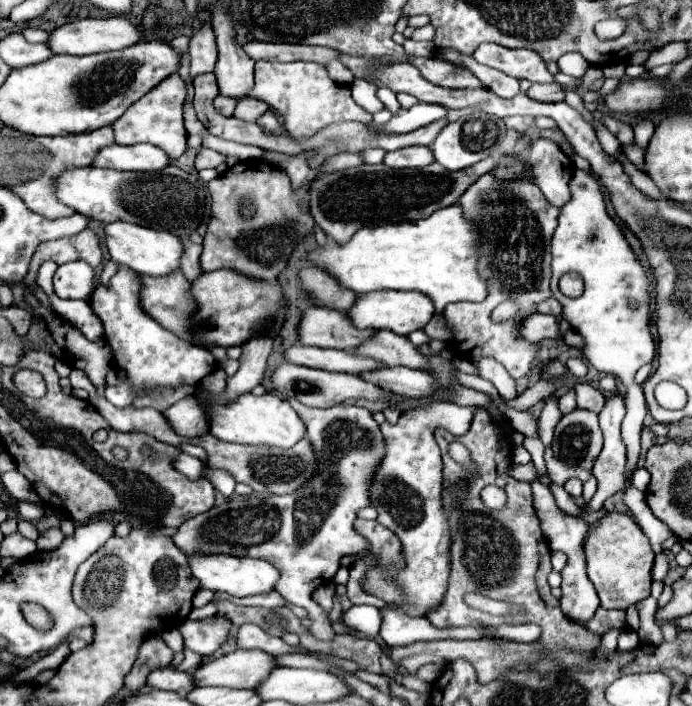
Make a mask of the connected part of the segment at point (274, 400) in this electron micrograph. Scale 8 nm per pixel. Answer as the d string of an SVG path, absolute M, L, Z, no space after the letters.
M266 392L262 396L242 394L232 404L212 404L210 406L210 434L224 442L272 446L272 448L292 448L298 440L306 436L306 426L302 424L296 410L286 398Z

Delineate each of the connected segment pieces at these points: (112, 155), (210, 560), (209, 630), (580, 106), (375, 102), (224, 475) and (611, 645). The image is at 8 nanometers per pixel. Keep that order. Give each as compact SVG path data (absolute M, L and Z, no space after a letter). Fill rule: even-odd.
M112 144L98 152L94 166L98 168L114 168L114 170L130 170L130 172L150 172L162 170L172 164L172 158L152 144L134 144L120 146Z
M192 556L190 558L192 574L200 580L200 588L208 588L214 592L228 592L232 596L252 596L252 594L264 594L272 592L274 584L278 582L278 568L274 568L266 560L254 560L254 558L236 558L236 556Z
M206 618L206 620L184 620L178 630L184 636L184 646L200 656L210 656L214 650L222 646L228 636L230 622L220 618Z
M566 91L565 94L565 99L564 101L571 106L572 108L576 109L577 111L579 111L581 113L581 115L583 116L583 118L589 122L590 124L592 124L593 121L593 115L590 111L588 111L585 107L584 107L584 102L581 99L581 97L573 92L573 91Z
M354 80L354 84L352 84L352 96L354 96L354 100L362 108L366 108L368 112L372 112L372 114L384 110L384 104L378 100L376 90L378 90L378 86L370 84L368 80Z
M206 466L206 476L204 476L218 492L229 498L234 492L234 486L236 486L236 480L230 478L230 474L226 470L214 470L214 468L208 468Z
M610 628L610 632L606 632L606 636L602 636L602 652L612 652L616 648L616 640L618 640L618 628Z

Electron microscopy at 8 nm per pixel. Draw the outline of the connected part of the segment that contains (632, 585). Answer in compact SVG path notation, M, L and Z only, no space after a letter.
M612 512L606 518L602 518L590 530L584 550L588 562L588 576L596 586L602 608L626 610L628 606L650 596L650 584L652 584L650 570L656 554L648 538L642 534L642 530L638 528L638 524L630 514Z

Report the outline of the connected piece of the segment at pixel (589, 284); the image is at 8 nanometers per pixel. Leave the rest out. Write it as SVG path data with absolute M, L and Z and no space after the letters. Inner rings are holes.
M576 170L572 180L570 180L570 192L572 192L572 198L562 208L560 218L558 218L558 228L556 228L554 238L552 238L552 286L550 286L552 296L558 302L562 302L562 314L570 322L570 326L578 334L584 336L584 340L586 340L586 350L584 350L586 360L598 372L612 374L612 376L620 378L624 386L636 386L634 376L636 376L638 368L652 362L654 356L656 356L656 342L654 342L652 332L648 328L650 326L650 300L652 300L652 292L650 292L652 274L648 272L646 266L642 266L636 252L626 242L620 226L608 216L604 196L602 196L602 190L598 186L598 178L592 172ZM568 272L576 272L584 278L586 290L580 298L568 298L558 290L560 276L568 274ZM630 298L638 300L638 304L640 304L638 310L628 308Z

